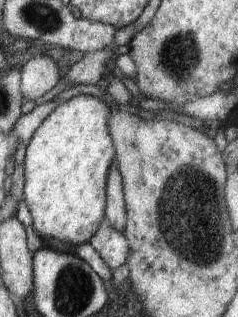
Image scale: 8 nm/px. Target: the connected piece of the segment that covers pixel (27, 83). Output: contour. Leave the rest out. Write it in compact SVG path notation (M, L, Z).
M50 55L36 56L22 69L20 90L24 97L35 100L53 89L60 79L59 65Z

